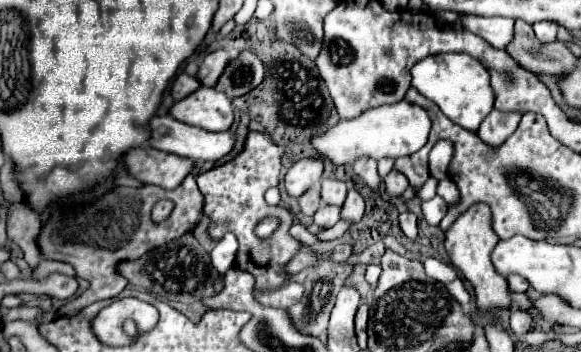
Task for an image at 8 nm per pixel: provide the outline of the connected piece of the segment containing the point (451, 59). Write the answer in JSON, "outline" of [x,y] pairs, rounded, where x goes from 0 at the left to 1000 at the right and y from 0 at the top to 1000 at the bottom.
{"outline":[[[762,151],[762,156],[742,156],[721,173],[707,196],[711,230],[707,241],[731,270],[735,281],[749,287],[756,310],[787,355],[821,372],[828,344],[845,321],[852,293],[852,259],[845,247],[842,202],[811,156],[800,151]]]}

